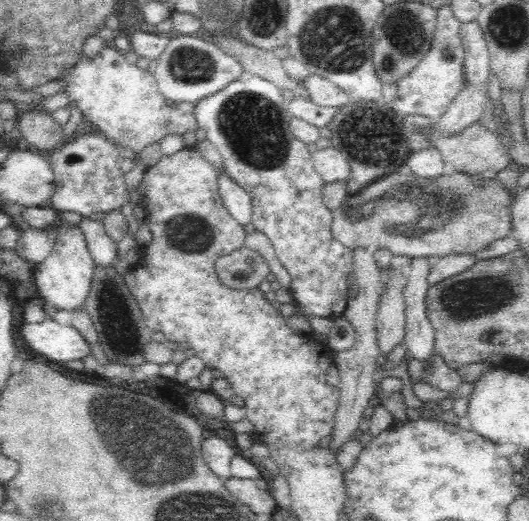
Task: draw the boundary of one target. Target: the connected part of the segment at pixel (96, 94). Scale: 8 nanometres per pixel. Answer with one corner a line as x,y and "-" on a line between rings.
111,43
92,58
82,53
79,60
73,64
73,68
65,70
57,80
63,81
60,93
64,93
68,99
67,109
74,106
79,109
83,117
78,132
81,132
81,128
91,130
129,148
135,154
149,145
159,143
169,134
183,135
187,131
195,131
199,128
193,115
192,103
175,102
165,98
157,90
157,80
149,71
129,64
125,59
125,53
115,49

